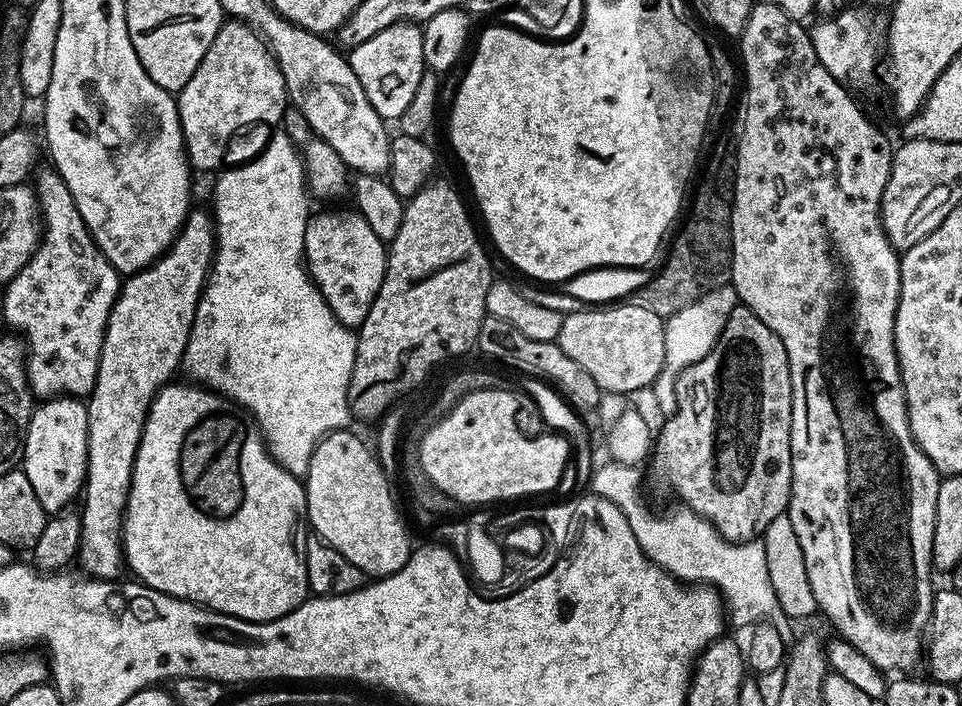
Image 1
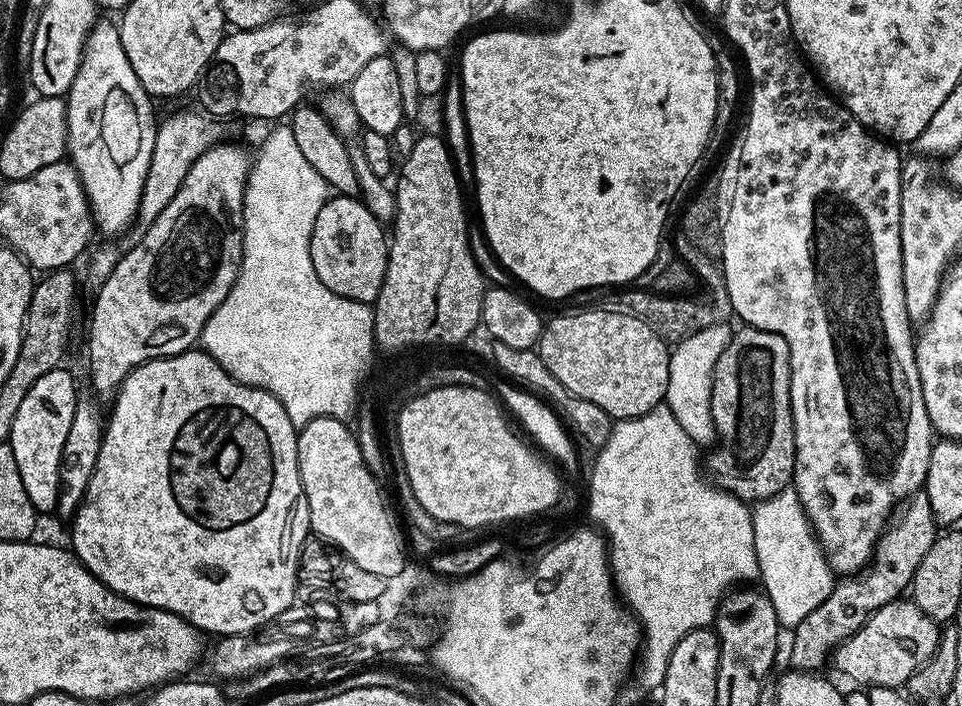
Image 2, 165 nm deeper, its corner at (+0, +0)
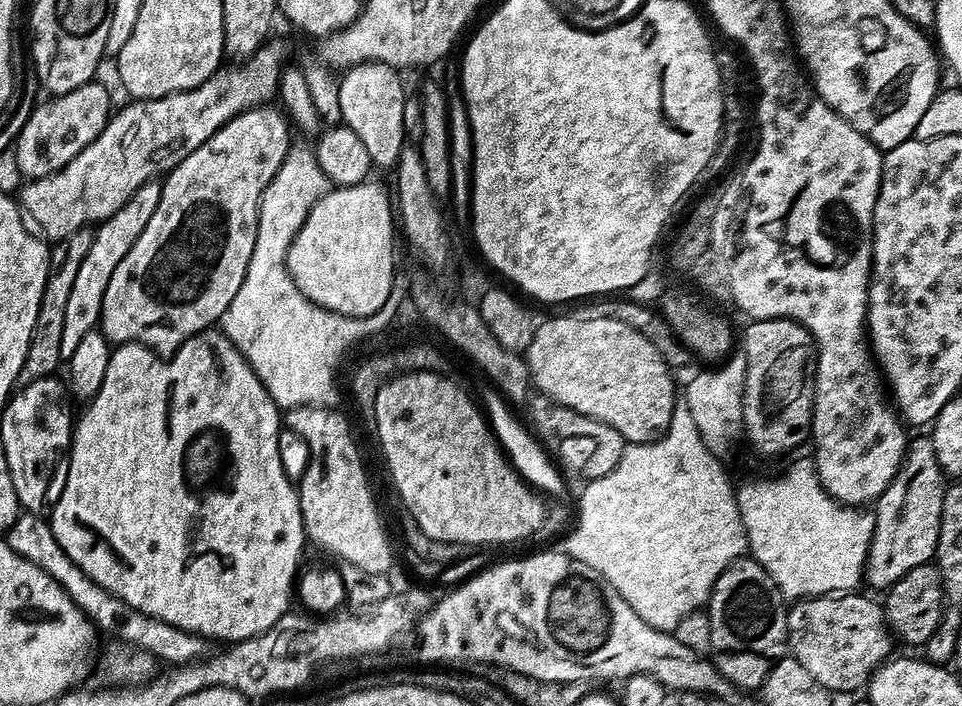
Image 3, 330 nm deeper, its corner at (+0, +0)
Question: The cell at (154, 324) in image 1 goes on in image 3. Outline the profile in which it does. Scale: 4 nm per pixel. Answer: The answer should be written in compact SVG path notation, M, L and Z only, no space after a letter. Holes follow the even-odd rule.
M257 106L238 114L233 120L222 125L206 142L202 142L202 146L198 146L198 150L194 150L194 154L187 156L181 164L177 164L163 177L158 198L158 210L154 210L146 230L142 230L142 234L138 234L138 242L134 242L134 246L130 246L130 254L126 254L126 258L122 258L122 262L118 262L114 274L110 274L110 283L106 285L98 328L104 333L109 344L113 346L143 344L144 347L152 349L157 356L167 358L179 350L192 336L197 336L199 332L209 331L222 318L226 306L230 306L234 294L238 294L238 286L242 286L242 282L246 278L246 266L250 266L250 254L254 254L262 194L266 190L266 186L270 186L274 174L278 174L278 168L282 166L289 148L294 143L294 132L290 127L287 115L279 107L276 107L277 109L272 107Z

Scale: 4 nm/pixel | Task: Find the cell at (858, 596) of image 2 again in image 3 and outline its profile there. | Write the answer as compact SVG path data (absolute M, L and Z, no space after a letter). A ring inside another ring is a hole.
M931 435L909 439L904 461L890 486L874 501L876 525L864 563L863 579L872 588L887 590L914 566L929 563L936 555L938 526L942 522L944 471L938 464Z

